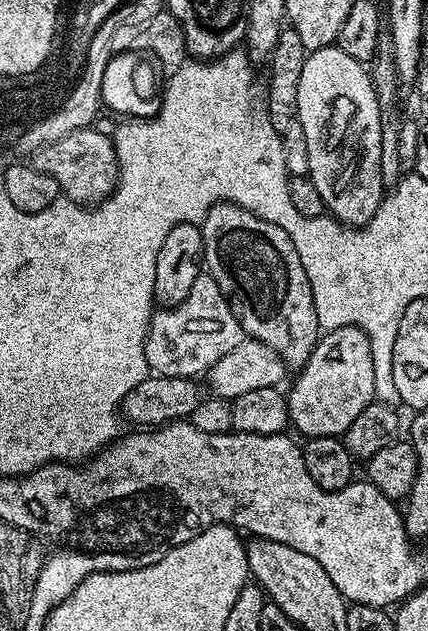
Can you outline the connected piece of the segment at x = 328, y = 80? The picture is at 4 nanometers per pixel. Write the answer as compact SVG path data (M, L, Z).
M336 46L320 48L308 53L303 62L303 75L299 77L299 98L297 99L295 119L303 126L303 134L307 137L308 178L311 182L315 182L315 186L318 187L319 195L323 197L328 215L332 216L334 220L340 220L346 226L364 226L370 223L378 208L382 207L383 204L383 185L381 183L381 167L379 166L379 158L381 157L381 107L373 89L370 69L366 65L355 62L355 58L351 58L351 54L347 54L342 48Z

